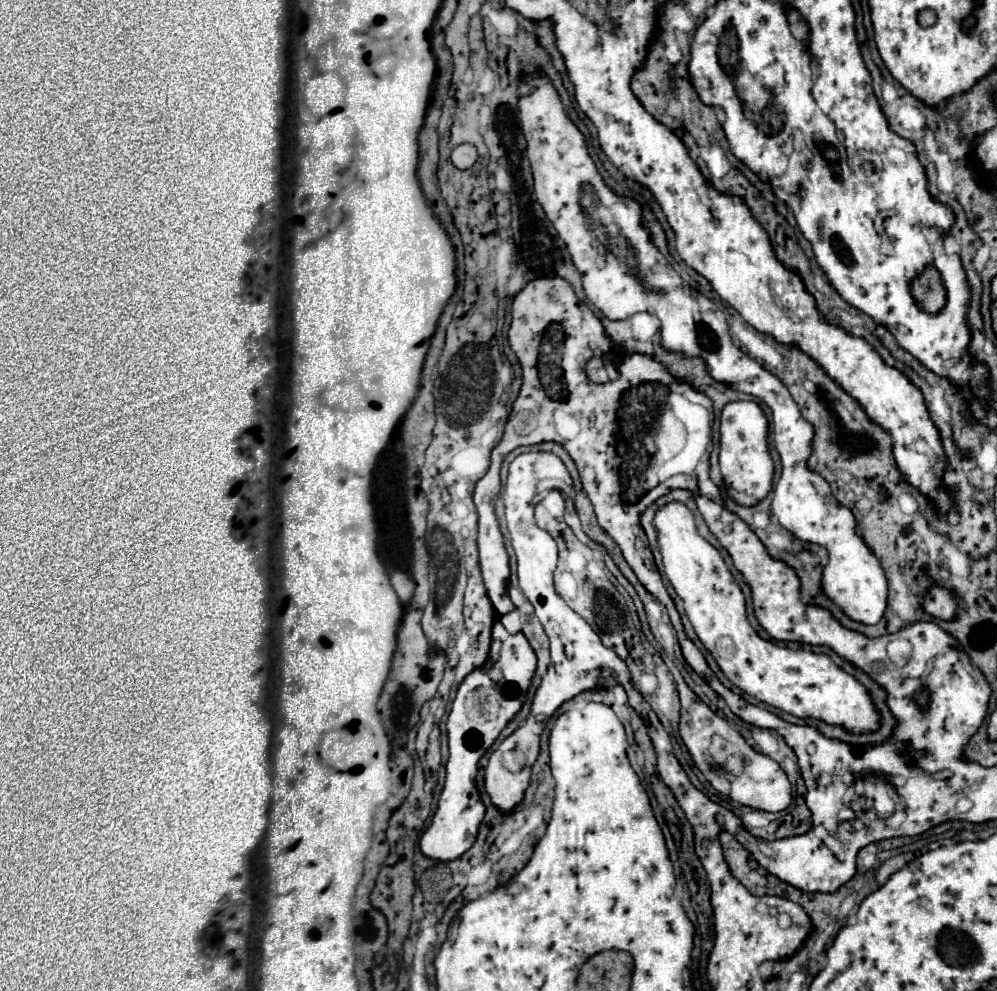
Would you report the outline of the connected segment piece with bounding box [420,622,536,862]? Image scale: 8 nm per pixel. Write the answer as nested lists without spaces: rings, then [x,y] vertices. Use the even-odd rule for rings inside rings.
[[[496,622],[492,630],[492,638],[498,638],[502,642],[498,658],[496,662],[492,662],[492,668],[500,670],[500,680],[492,680],[486,668],[484,670],[478,668],[470,672],[458,686],[446,724],[448,748],[450,748],[450,758],[446,764],[446,782],[438,800],[438,810],[420,838],[422,854],[440,862],[450,862],[460,858],[474,844],[478,826],[486,810],[478,790],[474,788],[478,760],[494,744],[502,728],[522,708],[526,690],[536,670],[536,654],[528,644],[526,636],[512,636],[506,632],[502,622]]]

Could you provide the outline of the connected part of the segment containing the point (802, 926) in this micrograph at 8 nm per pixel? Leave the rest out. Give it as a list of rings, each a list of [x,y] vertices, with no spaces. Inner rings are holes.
[[[726,863],[726,872],[724,872],[724,890],[720,890],[720,892],[712,892],[712,884],[710,884],[711,887],[711,897],[710,902],[711,906],[713,908],[713,919],[712,919],[712,925],[714,930],[714,942],[716,942],[716,938],[720,938],[720,934],[724,936],[726,934],[726,942],[730,944],[730,948],[744,948],[744,950],[740,950],[744,956],[748,956],[748,962],[752,962],[752,956],[764,956],[766,960],[778,960],[778,958],[788,958],[788,956],[792,956],[794,954],[794,950],[798,950],[800,946],[802,946],[802,942],[808,938],[808,934],[812,932],[812,924],[808,922],[808,916],[804,914],[804,910],[800,908],[800,906],[796,906],[794,902],[788,902],[786,898],[774,898],[774,896],[760,896],[760,898],[756,898],[756,896],[752,896],[752,894],[748,894],[748,890],[744,890],[744,886],[740,886],[740,882],[736,882],[734,878],[732,878],[732,874],[730,874],[729,867]],[[782,912],[786,912],[790,918],[792,918],[792,924],[790,924],[790,928],[780,928],[778,926],[778,914],[782,914]]]

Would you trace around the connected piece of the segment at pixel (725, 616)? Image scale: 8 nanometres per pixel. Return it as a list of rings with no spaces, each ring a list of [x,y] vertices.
[[[678,502],[666,504],[656,514],[660,552],[666,578],[684,600],[684,610],[700,642],[714,656],[726,678],[742,692],[770,706],[782,708],[798,718],[820,718],[828,724],[848,726],[848,730],[876,730],[876,710],[864,694],[864,686],[844,674],[828,656],[806,650],[790,650],[762,640],[746,618],[744,594],[724,564],[720,552],[696,534],[692,512]]]

